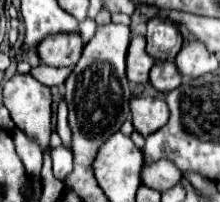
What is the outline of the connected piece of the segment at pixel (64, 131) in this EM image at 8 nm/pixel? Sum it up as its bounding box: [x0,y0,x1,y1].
[56,101,72,149]

